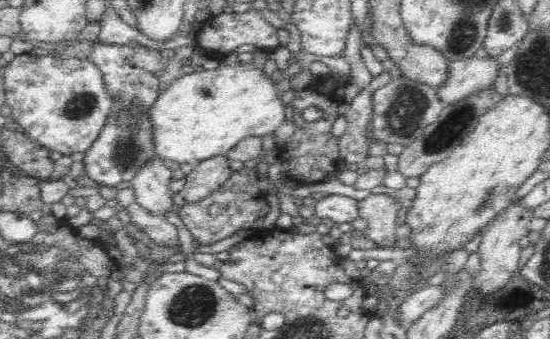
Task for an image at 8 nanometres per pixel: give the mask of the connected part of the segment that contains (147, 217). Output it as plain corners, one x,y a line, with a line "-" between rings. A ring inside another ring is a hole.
136,202
126,210
130,217
129,223
146,233
157,245
169,245
177,241
177,228
165,216
151,214

